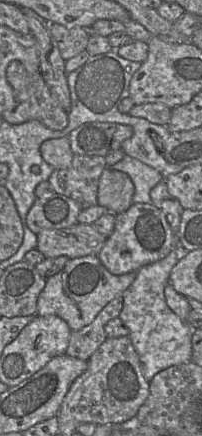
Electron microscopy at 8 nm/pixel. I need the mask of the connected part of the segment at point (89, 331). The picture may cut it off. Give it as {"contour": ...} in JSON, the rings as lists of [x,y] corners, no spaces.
{"contour":[[[118,296],[102,309],[91,324],[80,330],[72,331],[65,354],[88,361],[108,338],[105,331],[106,324],[119,317],[122,308],[123,296]]]}

